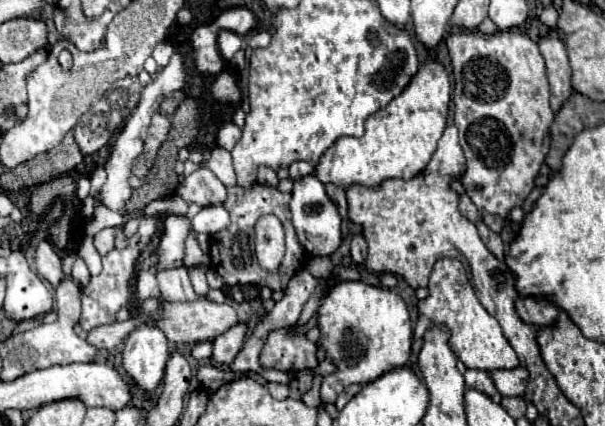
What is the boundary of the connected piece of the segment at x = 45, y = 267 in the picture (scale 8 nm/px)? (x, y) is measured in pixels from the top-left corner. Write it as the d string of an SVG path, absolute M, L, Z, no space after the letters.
M49 241L39 243L37 255L35 255L35 265L37 265L37 273L43 279L47 279L53 287L57 287L63 281L63 263Z

